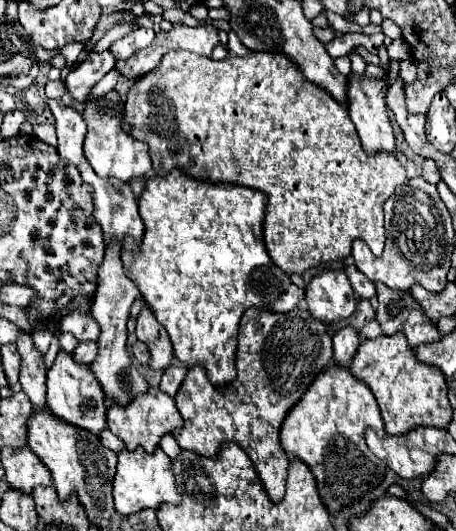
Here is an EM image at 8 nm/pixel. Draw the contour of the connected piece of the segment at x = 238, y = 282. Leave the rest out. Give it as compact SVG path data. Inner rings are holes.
M174 168L168 176L154 176L154 178L148 178L146 180L146 186L144 186L144 192L140 194L138 198L138 210L140 210L140 216L142 216L142 222L144 222L144 238L140 244L136 244L132 240L132 236L126 236L124 238L124 246L122 246L122 264L124 264L124 272L126 276L138 286L140 294L144 296L146 304L154 310L158 322L166 328L170 340L172 340L172 346L174 346L174 356L178 360L182 360L188 368L190 366L196 366L196 364L202 364L212 380L212 384L216 386L224 386L228 382L234 380L236 376L236 348L238 348L238 324L240 324L240 316L244 314L246 308L250 306L256 306L256 308L262 308L262 310L272 310L272 312L290 312L298 306L300 298L304 296L304 290L298 288L290 278L288 274L284 274L268 256L266 248L264 248L264 240L262 240L262 222L264 222L264 210L266 210L266 194L260 192L260 190L254 190L254 188L248 188L248 186L238 186L238 184L214 184L214 182L208 182L208 180L196 180L194 176L186 174L182 168Z

